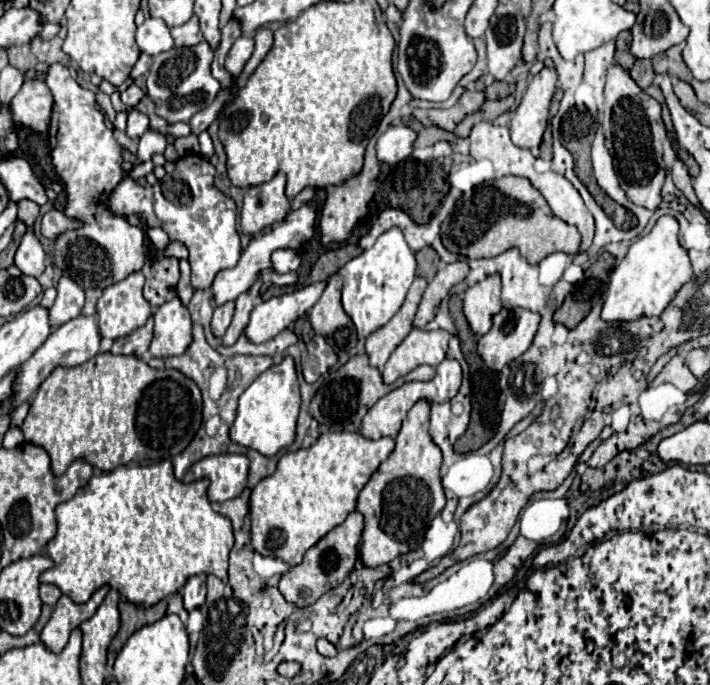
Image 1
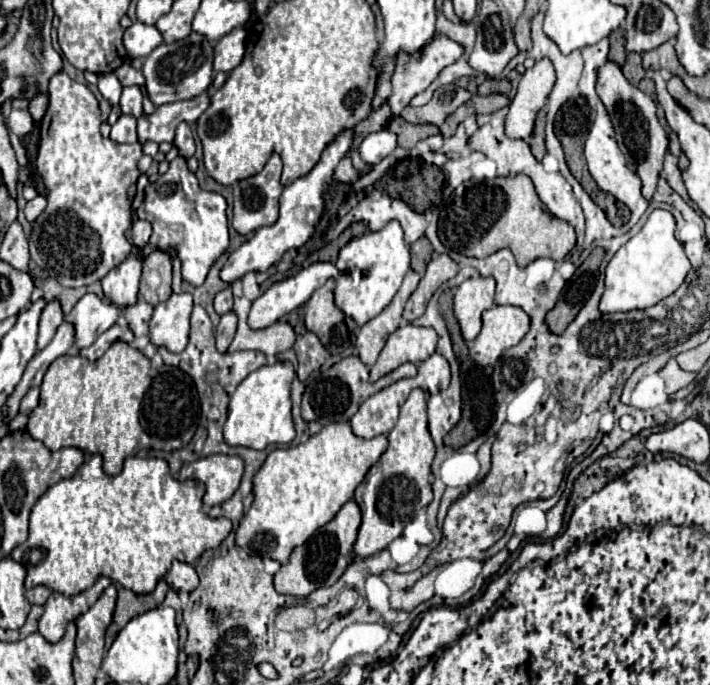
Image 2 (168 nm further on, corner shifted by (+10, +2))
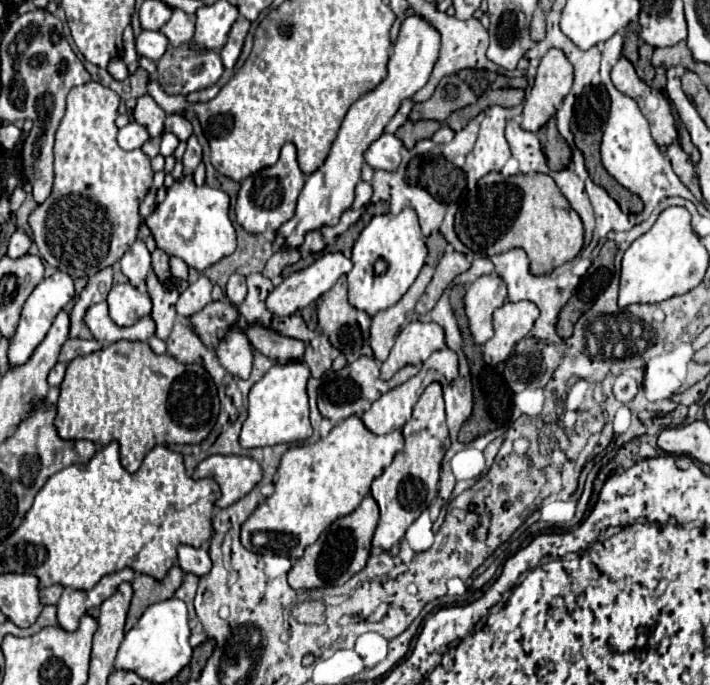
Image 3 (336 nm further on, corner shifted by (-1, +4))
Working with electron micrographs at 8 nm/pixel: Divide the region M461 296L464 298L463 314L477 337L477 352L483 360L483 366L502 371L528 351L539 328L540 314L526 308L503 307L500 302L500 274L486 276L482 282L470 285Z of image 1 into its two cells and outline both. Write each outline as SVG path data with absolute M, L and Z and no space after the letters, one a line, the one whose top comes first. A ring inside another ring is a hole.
M500 274L486 276L482 282L461 294L464 298L464 312L473 334L476 337L484 336L490 331L494 316L502 310L500 302Z
M506 308L494 316L490 331L477 337L477 352L483 360L483 366L493 371L502 371L511 362L522 356L530 348L541 321L540 314L526 308Z

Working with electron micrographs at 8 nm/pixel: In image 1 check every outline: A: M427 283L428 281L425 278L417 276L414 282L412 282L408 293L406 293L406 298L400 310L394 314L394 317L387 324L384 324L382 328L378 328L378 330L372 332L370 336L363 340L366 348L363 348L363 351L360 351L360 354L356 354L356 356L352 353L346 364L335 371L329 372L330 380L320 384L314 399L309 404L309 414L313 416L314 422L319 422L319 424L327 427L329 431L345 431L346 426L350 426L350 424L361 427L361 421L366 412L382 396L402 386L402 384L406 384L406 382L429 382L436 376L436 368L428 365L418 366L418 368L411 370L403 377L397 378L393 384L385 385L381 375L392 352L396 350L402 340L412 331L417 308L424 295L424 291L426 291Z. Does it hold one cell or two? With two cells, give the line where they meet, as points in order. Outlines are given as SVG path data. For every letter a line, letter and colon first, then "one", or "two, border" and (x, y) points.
A: two, border (364, 351), (368, 357), (368, 362), (380, 373)

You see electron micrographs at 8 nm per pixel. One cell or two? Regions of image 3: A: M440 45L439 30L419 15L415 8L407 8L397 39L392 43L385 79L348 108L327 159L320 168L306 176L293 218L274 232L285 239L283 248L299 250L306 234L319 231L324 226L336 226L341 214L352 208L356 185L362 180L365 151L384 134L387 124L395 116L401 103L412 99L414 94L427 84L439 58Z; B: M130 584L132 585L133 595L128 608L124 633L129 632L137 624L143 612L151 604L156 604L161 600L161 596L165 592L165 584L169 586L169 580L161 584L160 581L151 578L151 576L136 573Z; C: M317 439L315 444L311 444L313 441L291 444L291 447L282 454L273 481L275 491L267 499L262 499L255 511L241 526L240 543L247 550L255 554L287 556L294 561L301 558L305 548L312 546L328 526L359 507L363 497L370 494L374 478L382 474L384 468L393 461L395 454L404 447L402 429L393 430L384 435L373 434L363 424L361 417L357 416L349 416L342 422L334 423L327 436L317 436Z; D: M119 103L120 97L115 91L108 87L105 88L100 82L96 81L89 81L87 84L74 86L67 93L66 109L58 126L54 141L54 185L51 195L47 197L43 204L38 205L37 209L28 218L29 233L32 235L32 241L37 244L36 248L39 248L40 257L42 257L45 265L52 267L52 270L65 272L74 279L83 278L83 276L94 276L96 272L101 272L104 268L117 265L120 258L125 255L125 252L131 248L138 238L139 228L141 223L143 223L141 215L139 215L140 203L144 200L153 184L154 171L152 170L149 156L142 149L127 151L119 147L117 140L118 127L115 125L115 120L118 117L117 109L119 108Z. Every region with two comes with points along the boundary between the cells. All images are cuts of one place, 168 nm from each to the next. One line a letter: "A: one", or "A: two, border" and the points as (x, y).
A: one
B: one
C: one
D: one

